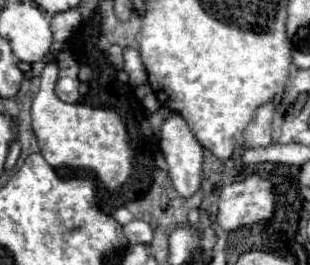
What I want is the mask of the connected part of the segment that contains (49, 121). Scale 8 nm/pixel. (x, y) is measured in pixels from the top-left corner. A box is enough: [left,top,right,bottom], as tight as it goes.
[32,64,134,190]

